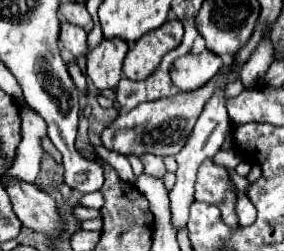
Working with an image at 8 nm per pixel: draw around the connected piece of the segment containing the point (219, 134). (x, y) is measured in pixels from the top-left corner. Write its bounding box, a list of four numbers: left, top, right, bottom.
[169,90,233,230]

